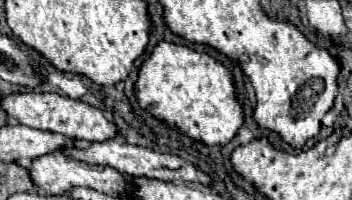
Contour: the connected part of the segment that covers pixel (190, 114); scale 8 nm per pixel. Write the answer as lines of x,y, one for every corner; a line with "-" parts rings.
161,40
155,46
155,50
151,52
151,56
143,62
135,90
137,90
137,100
139,100
141,108
147,108
155,118
165,120
171,126
177,126
181,132
189,134
195,140
201,140
207,146
227,144
229,140
235,138
239,128
245,124
243,104
237,100
231,70
223,62
215,60
213,56
209,56
205,52
197,52
183,44
173,44
173,42

